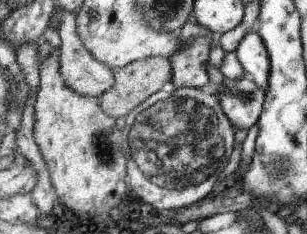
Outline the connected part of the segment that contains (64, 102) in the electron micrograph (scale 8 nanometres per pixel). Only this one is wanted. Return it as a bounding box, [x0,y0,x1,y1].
[35,50,132,215]

